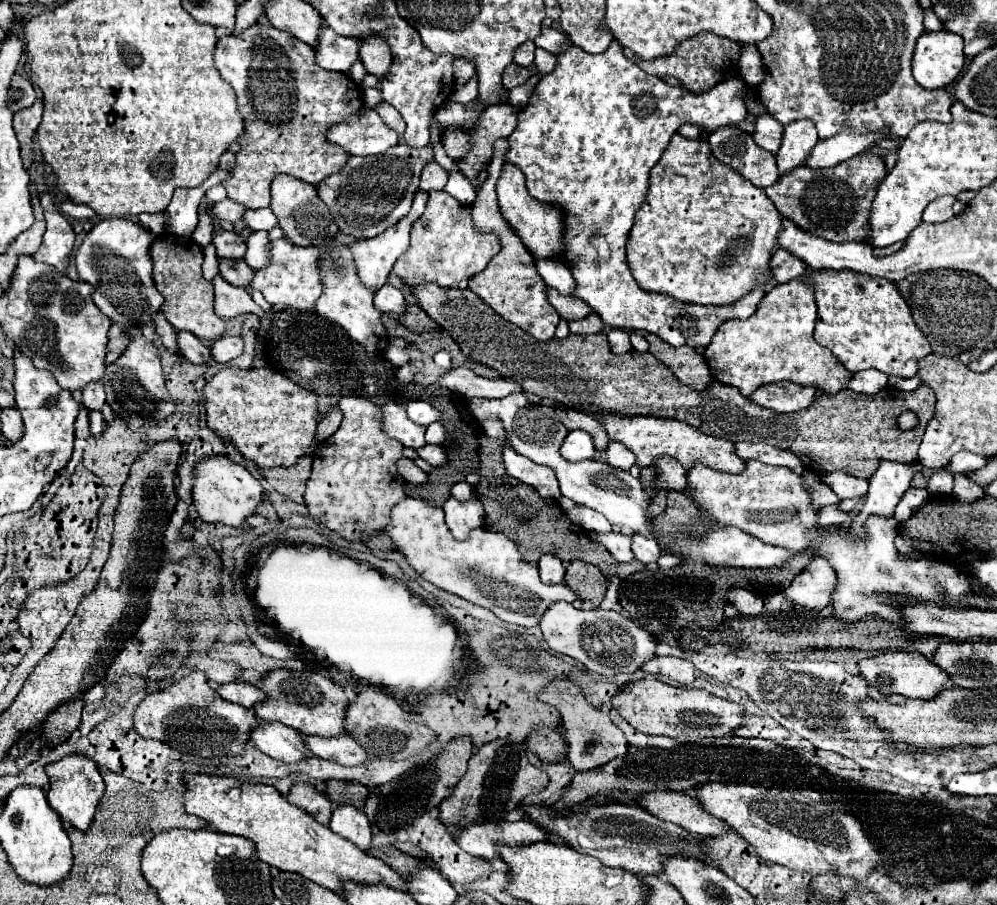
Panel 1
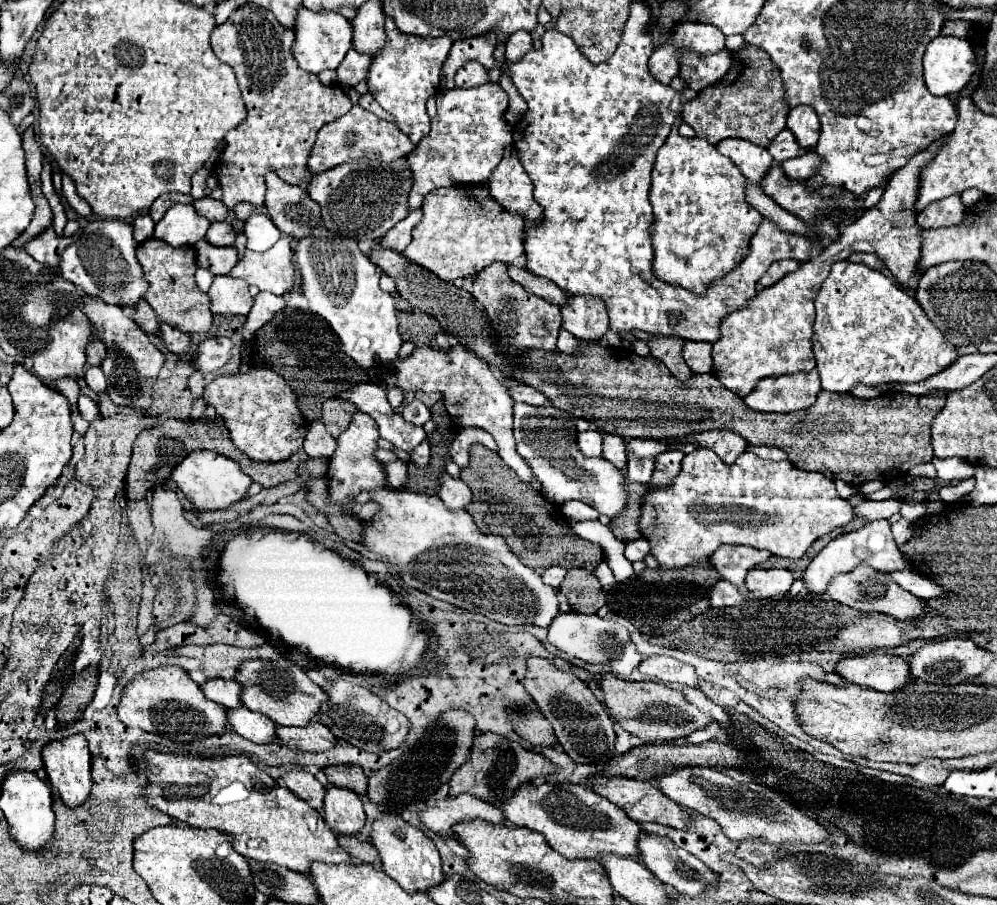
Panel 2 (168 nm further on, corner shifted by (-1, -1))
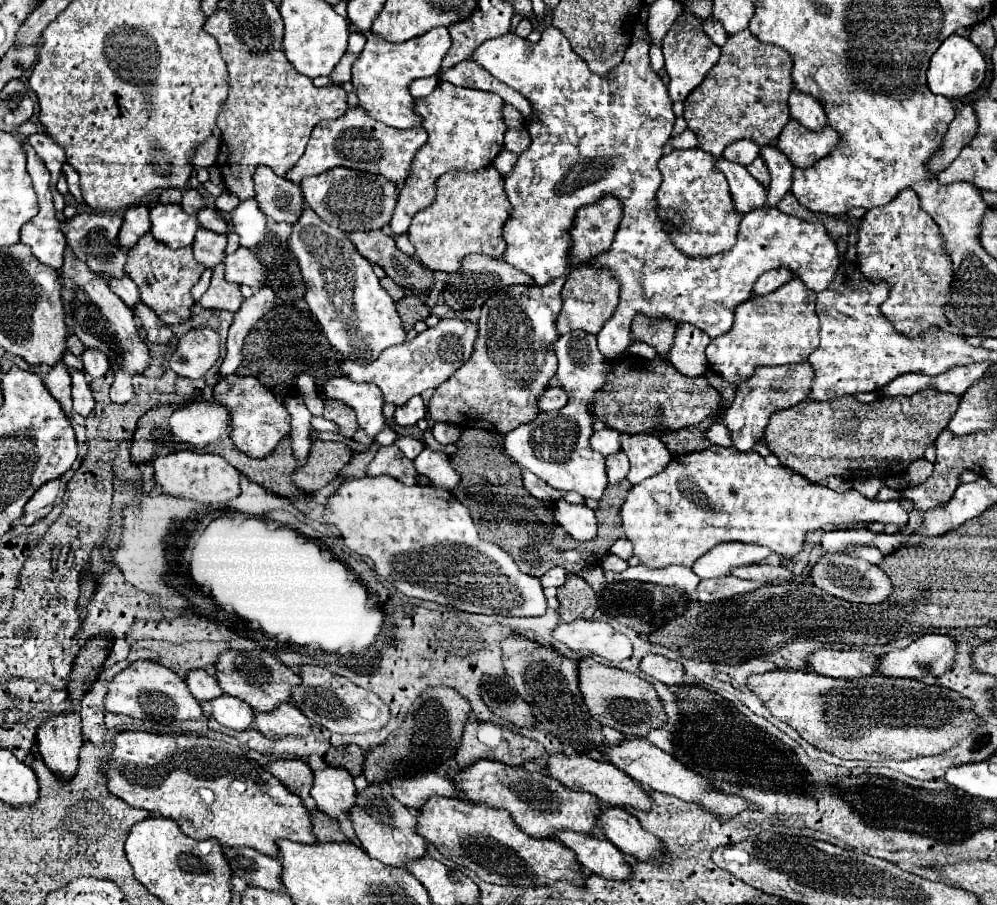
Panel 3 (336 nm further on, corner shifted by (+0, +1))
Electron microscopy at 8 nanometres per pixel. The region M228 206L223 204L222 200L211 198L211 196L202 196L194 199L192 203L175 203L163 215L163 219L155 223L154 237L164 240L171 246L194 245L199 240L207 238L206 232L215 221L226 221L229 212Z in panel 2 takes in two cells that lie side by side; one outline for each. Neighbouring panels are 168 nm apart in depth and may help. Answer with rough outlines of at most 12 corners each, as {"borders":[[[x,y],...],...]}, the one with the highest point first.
{"borders":[[[194,199],[198,214],[212,223],[226,221],[228,206],[222,200]],[[175,203],[155,223],[154,237],[171,246],[207,238],[211,224],[193,203]]]}

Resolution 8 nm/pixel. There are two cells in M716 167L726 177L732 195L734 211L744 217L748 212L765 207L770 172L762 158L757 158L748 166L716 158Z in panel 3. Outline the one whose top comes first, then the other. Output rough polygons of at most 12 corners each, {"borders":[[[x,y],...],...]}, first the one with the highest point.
{"borders":[[[716,158],[734,211],[765,207],[767,188],[742,164]],[[762,158],[748,164],[754,179],[765,188],[771,182],[770,172]]]}

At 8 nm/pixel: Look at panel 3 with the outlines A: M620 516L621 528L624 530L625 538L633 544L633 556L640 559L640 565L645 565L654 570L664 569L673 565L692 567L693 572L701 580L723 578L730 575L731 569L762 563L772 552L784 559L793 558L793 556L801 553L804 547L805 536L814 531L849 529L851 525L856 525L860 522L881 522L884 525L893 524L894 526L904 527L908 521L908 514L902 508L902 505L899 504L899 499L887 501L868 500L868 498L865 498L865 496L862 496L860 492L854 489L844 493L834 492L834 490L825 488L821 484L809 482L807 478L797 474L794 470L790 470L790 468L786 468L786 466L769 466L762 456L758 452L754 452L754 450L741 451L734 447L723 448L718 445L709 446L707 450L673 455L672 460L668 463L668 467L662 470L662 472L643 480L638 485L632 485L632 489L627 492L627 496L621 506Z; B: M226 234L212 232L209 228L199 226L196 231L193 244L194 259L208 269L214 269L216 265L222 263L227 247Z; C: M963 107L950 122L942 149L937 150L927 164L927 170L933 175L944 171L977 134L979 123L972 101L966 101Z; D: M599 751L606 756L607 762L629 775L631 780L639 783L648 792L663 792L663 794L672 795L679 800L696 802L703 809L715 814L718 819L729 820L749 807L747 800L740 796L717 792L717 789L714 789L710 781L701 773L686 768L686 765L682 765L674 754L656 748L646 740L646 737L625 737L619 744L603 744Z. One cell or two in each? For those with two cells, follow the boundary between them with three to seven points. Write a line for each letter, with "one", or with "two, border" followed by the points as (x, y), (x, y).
A: two, border (771, 552), (765, 545), (757, 543), (725, 541), (706, 551), (690, 566)
B: one
C: one
D: one

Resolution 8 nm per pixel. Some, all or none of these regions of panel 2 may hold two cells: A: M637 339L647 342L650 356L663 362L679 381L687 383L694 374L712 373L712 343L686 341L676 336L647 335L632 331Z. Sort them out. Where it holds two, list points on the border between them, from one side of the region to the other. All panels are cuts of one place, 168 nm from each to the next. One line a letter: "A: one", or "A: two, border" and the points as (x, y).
A: two, border (685, 342), (681, 355), (686, 365), (693, 372)

